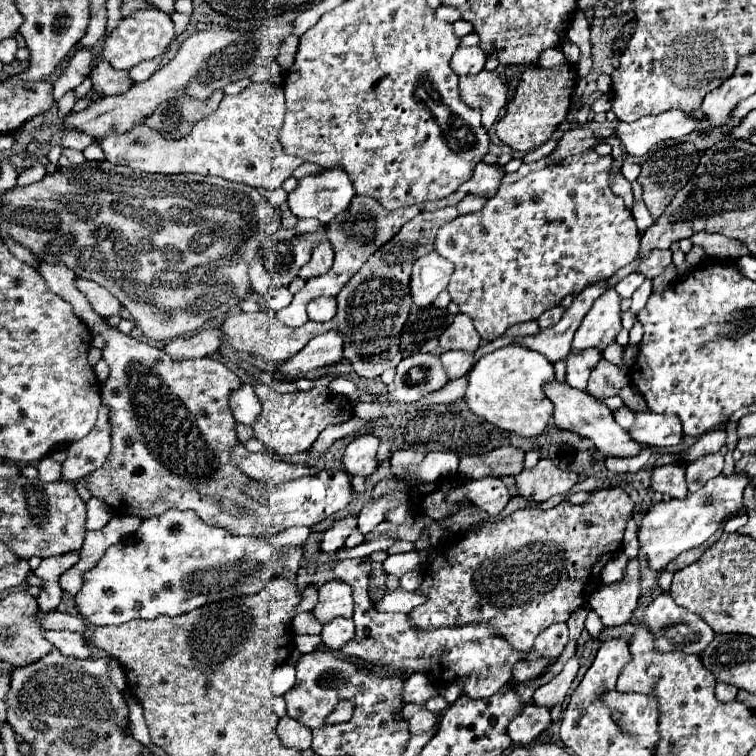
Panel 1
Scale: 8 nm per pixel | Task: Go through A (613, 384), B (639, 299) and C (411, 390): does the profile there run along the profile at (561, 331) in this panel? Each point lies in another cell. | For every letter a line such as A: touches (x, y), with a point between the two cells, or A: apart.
A: apart
B: apart
C: apart

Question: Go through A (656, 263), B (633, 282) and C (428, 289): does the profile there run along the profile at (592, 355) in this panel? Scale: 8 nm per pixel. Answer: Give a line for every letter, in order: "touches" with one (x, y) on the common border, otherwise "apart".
A: apart
B: apart
C: apart

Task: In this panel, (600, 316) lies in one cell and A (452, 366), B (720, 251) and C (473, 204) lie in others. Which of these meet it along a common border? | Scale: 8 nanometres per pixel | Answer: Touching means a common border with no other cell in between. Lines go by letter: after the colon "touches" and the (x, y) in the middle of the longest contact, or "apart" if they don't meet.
A: apart
B: apart
C: apart

